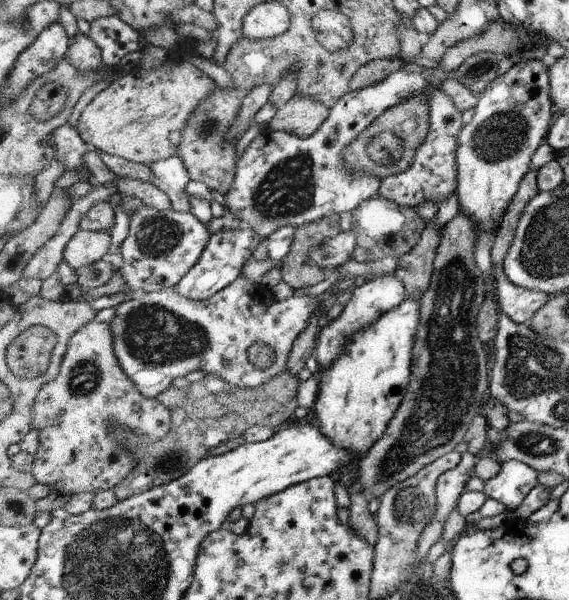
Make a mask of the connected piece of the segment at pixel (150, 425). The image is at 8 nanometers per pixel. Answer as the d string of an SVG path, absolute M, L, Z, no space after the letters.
M95 319L82 325L70 338L59 367L58 379L42 389L35 411L35 428L40 432L40 447L36 453L33 475L39 483L46 484L53 492L67 492L72 496L98 490L113 490L128 475L132 475L130 471L137 464L137 459L134 459L130 451L126 451L124 445L108 435L108 421L144 433L147 439L162 439L174 426L170 409L156 398L142 394L136 383L122 369L117 359L113 326L110 322Z

